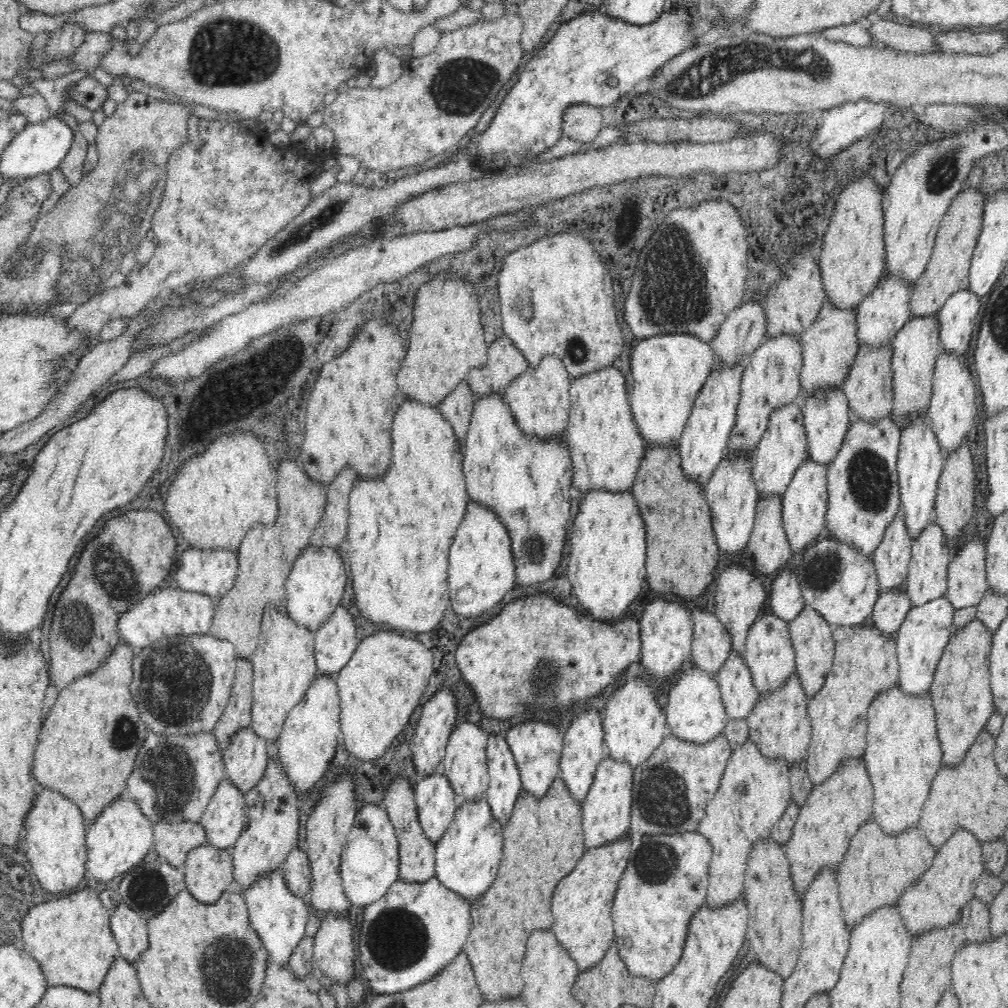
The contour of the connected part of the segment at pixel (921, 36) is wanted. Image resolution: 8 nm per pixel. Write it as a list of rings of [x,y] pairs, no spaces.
[[[880,19],[869,28],[871,38],[882,40],[896,51],[914,53],[936,53],[936,41],[925,27],[913,24],[905,25],[895,21]]]

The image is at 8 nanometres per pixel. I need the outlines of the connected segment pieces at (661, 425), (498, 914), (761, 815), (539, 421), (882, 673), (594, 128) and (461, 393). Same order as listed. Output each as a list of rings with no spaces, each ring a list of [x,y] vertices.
[[[660,334],[652,338],[635,340],[631,346],[631,373],[634,377],[632,392],[627,396],[631,406],[633,421],[646,446],[679,446],[680,436],[694,406],[698,392],[702,390],[706,378],[717,364],[717,356],[710,343],[702,342],[693,334]]]
[[[558,776],[554,782],[552,782],[552,786],[548,788],[547,794],[542,799],[536,799],[536,797],[528,796],[527,790],[523,789],[521,791],[521,796],[519,800],[514,805],[514,812],[510,814],[510,822],[506,824],[506,828],[504,828],[504,858],[502,858],[502,868],[498,870],[498,876],[496,876],[496,882],[490,886],[490,890],[488,890],[488,894],[484,894],[484,898],[476,904],[476,908],[471,910],[472,917],[472,930],[470,930],[470,934],[467,942],[463,948],[463,951],[466,953],[468,960],[473,968],[473,973],[475,974],[476,982],[478,982],[478,988],[480,992],[484,994],[484,998],[488,1000],[488,1002],[496,1002],[496,1000],[510,1000],[510,998],[516,998],[516,996],[520,996],[522,994],[522,988],[524,988],[524,982],[522,982],[522,972],[520,972],[520,968],[522,968],[522,960],[524,960],[524,946],[526,946],[526,940],[528,940],[528,932],[534,932],[534,930],[540,930],[540,928],[544,928],[544,930],[550,930],[552,926],[550,926],[550,922],[546,922],[546,920],[550,920],[550,906],[552,906],[552,894],[554,894],[554,888],[556,888],[556,884],[564,878],[564,876],[568,876],[574,868],[576,868],[576,864],[578,864],[578,860],[582,858],[582,854],[584,854],[584,840],[582,840],[582,813],[581,813],[581,805],[580,802],[576,801],[572,795],[568,794],[569,790],[565,785],[565,782]]]
[[[751,738],[731,753],[720,786],[706,806],[706,818],[698,828],[713,848],[705,900],[710,908],[724,906],[743,896],[748,852],[754,842],[771,836],[768,832],[788,809],[793,774],[781,758],[766,758]]]
[[[544,356],[538,366],[530,367],[508,384],[503,398],[508,403],[518,428],[526,436],[540,440],[564,439],[571,408],[569,395],[571,379],[564,363],[558,357]]]
[[[838,626],[832,628],[834,652],[832,669],[827,675],[826,683],[816,697],[808,702],[808,716],[812,726],[811,741],[808,746],[805,775],[812,780],[814,786],[822,784],[828,776],[832,776],[840,762],[846,758],[860,758],[867,744],[867,712],[870,702],[880,692],[887,692],[899,683],[899,661],[894,638],[886,638],[875,626]]]
[[[572,104],[564,110],[562,120],[562,132],[578,142],[592,142],[604,126],[602,114],[589,104]]]
[[[466,379],[462,380],[436,407],[452,425],[462,450],[465,444],[469,422],[472,416],[476,394],[471,391]]]

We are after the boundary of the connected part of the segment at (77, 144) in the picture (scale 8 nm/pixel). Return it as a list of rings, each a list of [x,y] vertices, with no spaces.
[[[73,115],[66,116],[65,123],[72,129],[74,138],[70,150],[68,150],[68,154],[62,160],[59,168],[61,168],[71,188],[77,188],[86,174],[84,168],[89,142],[84,139],[82,132],[76,132],[78,124]]]

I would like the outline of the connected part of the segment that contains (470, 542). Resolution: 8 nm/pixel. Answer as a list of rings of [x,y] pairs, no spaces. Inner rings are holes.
[[[469,501],[466,504],[464,518],[456,530],[454,540],[449,548],[448,588],[452,610],[462,618],[478,618],[492,612],[509,590],[516,586],[515,564],[512,554],[512,543],[508,531],[499,518],[487,506]]]

